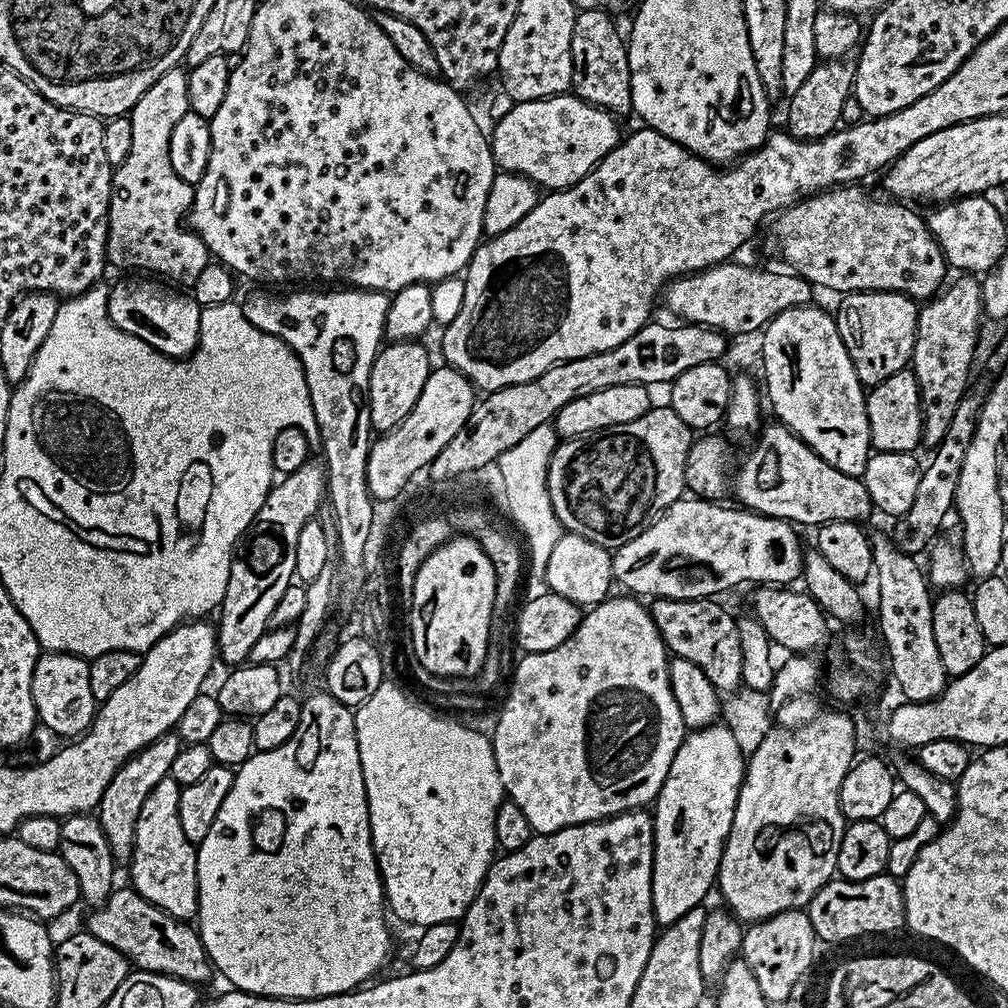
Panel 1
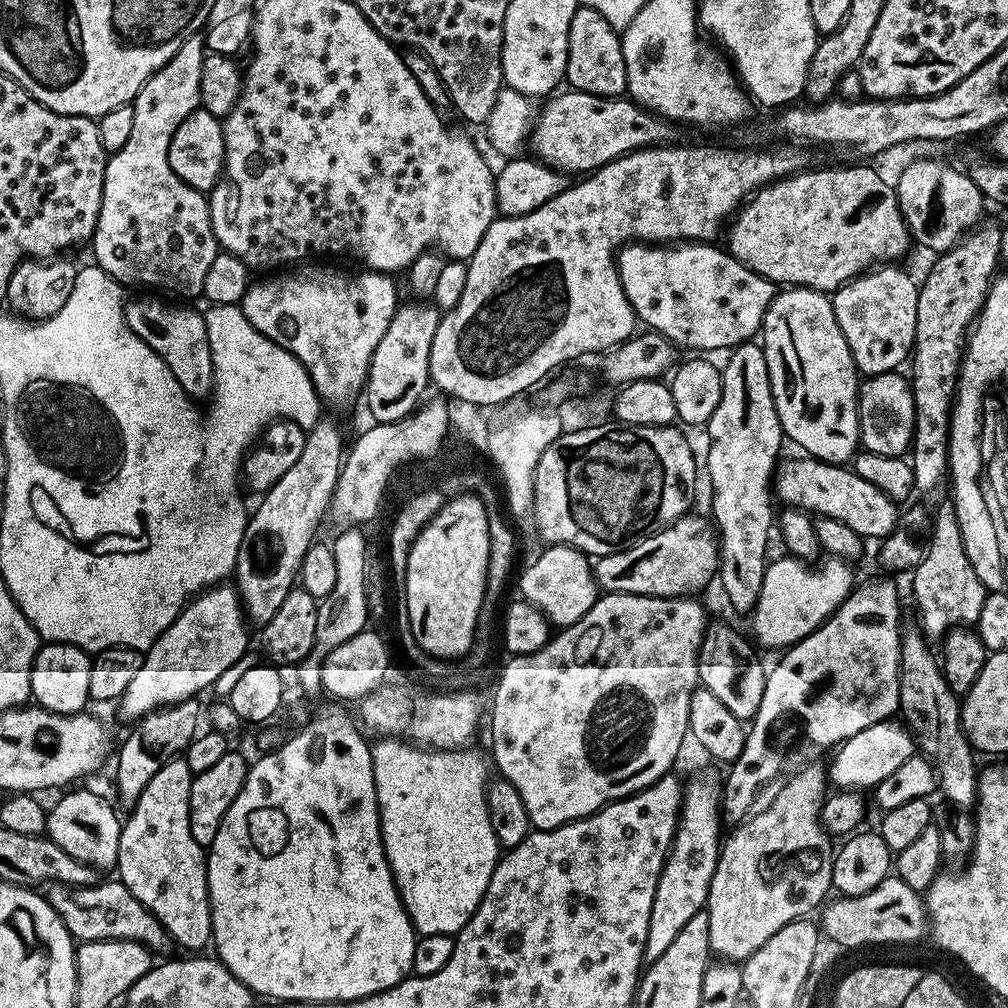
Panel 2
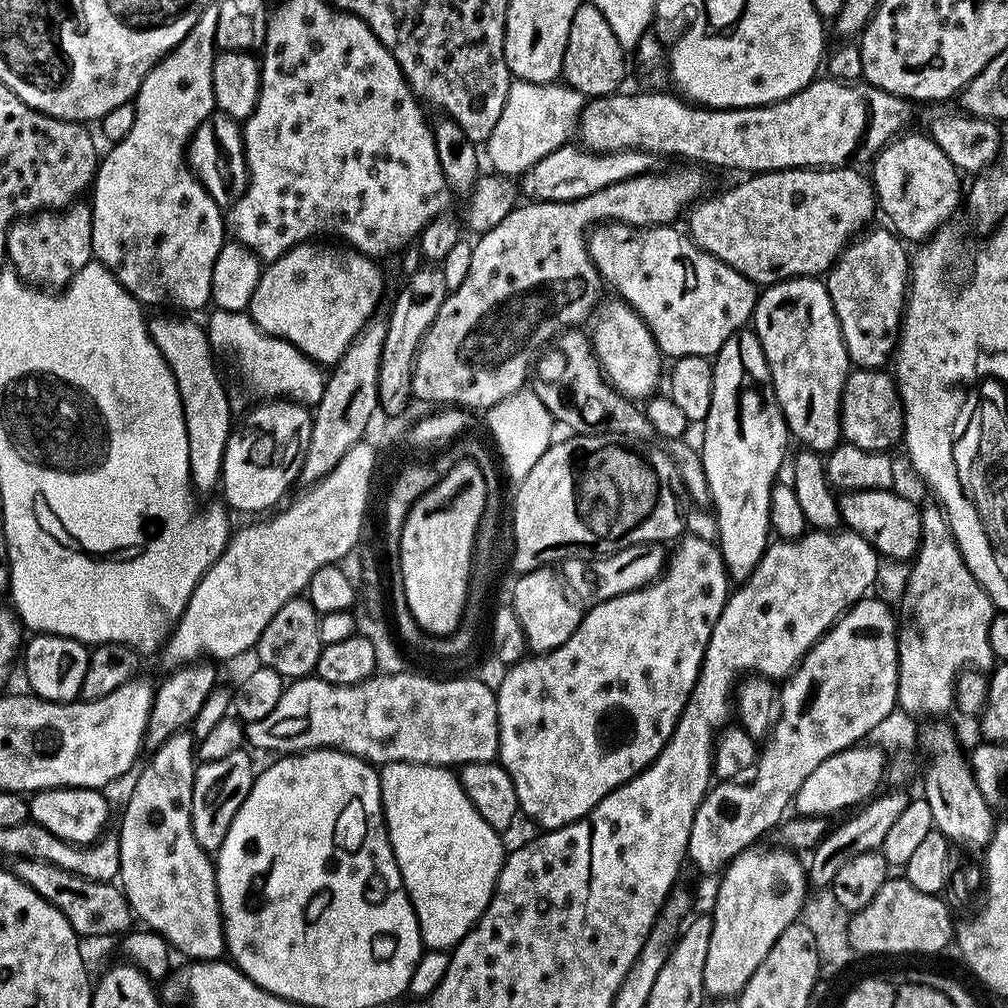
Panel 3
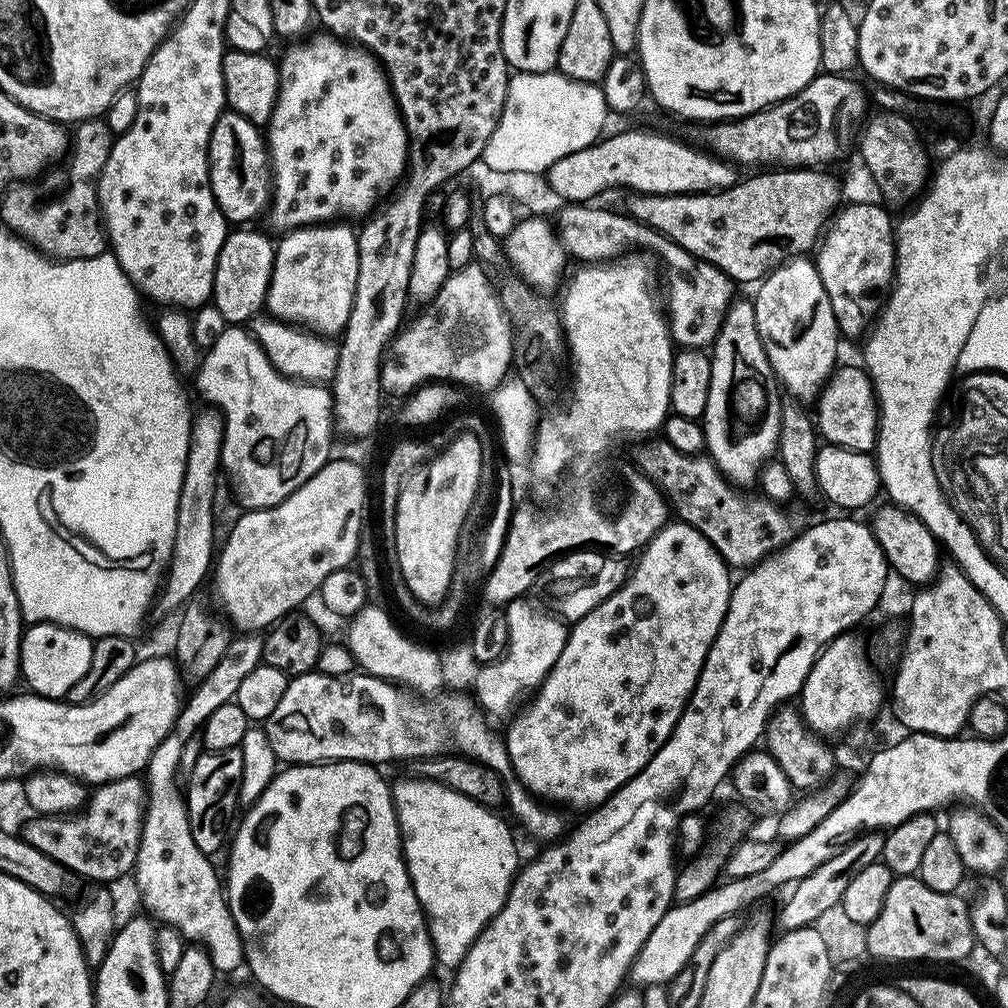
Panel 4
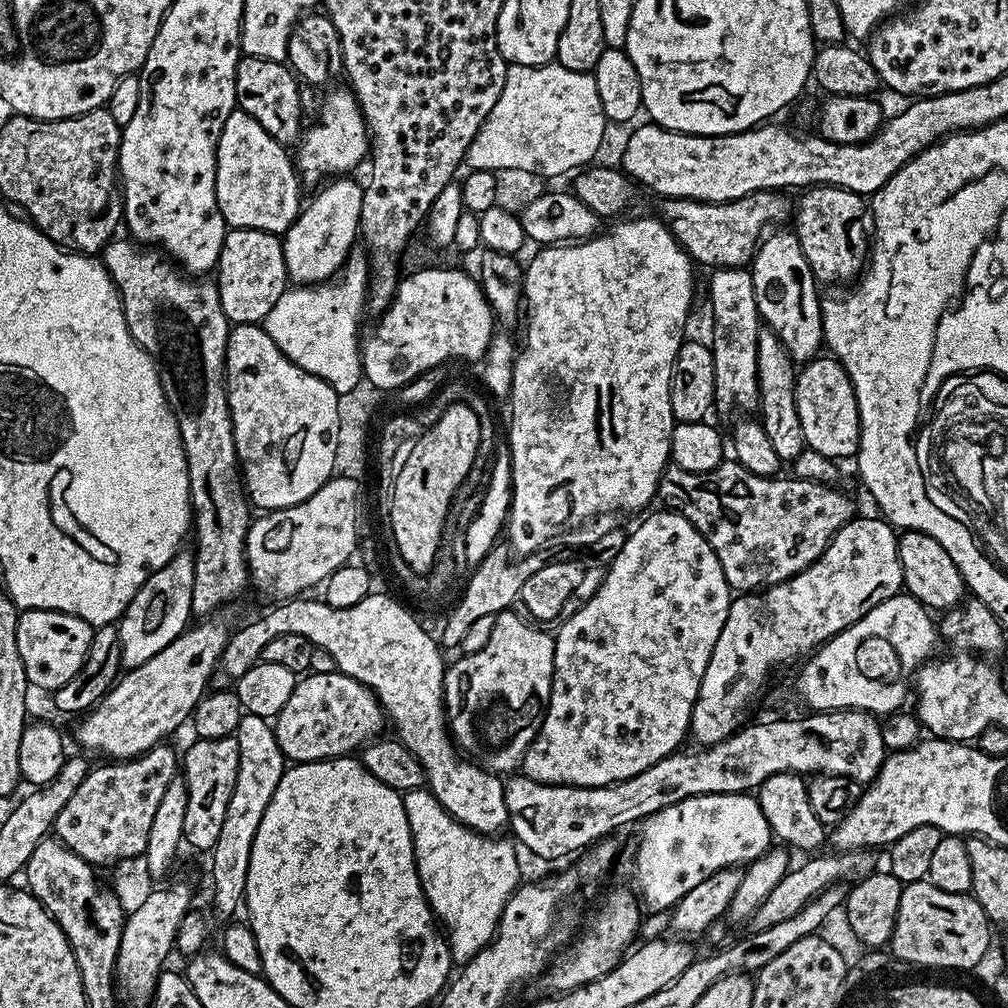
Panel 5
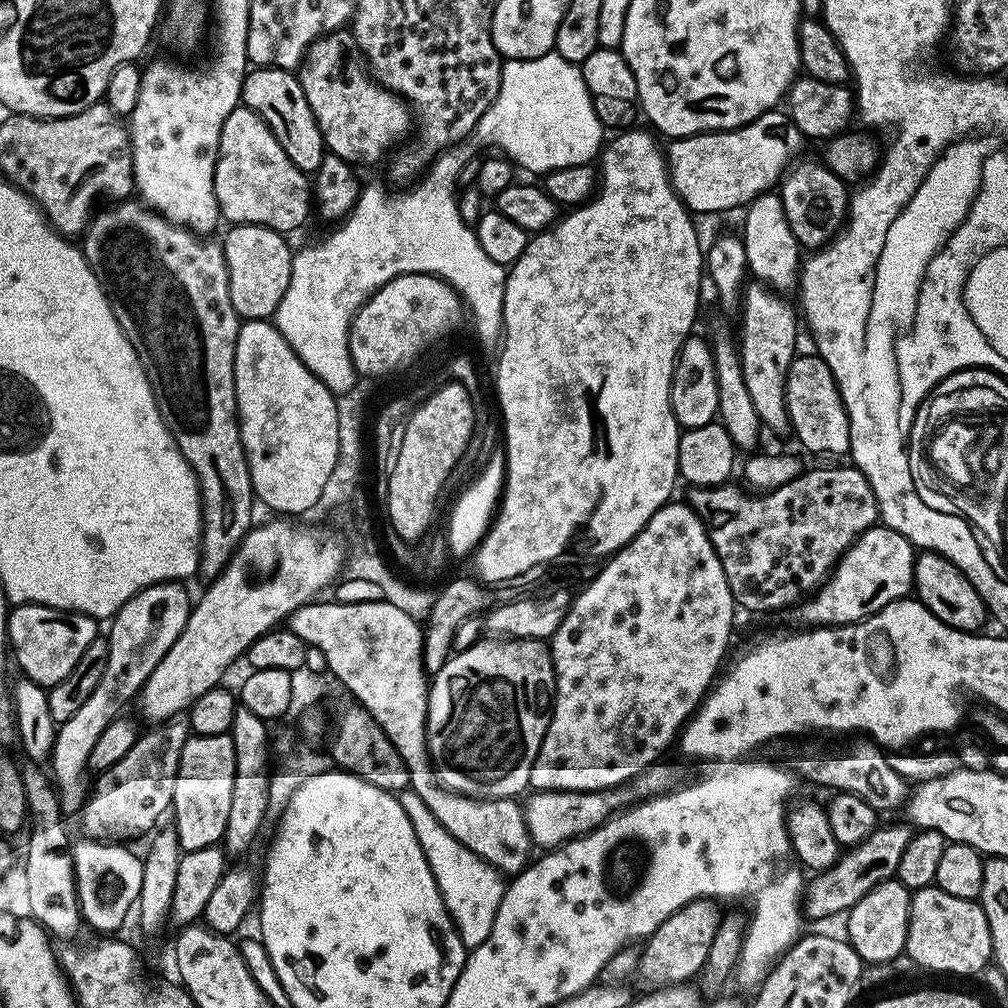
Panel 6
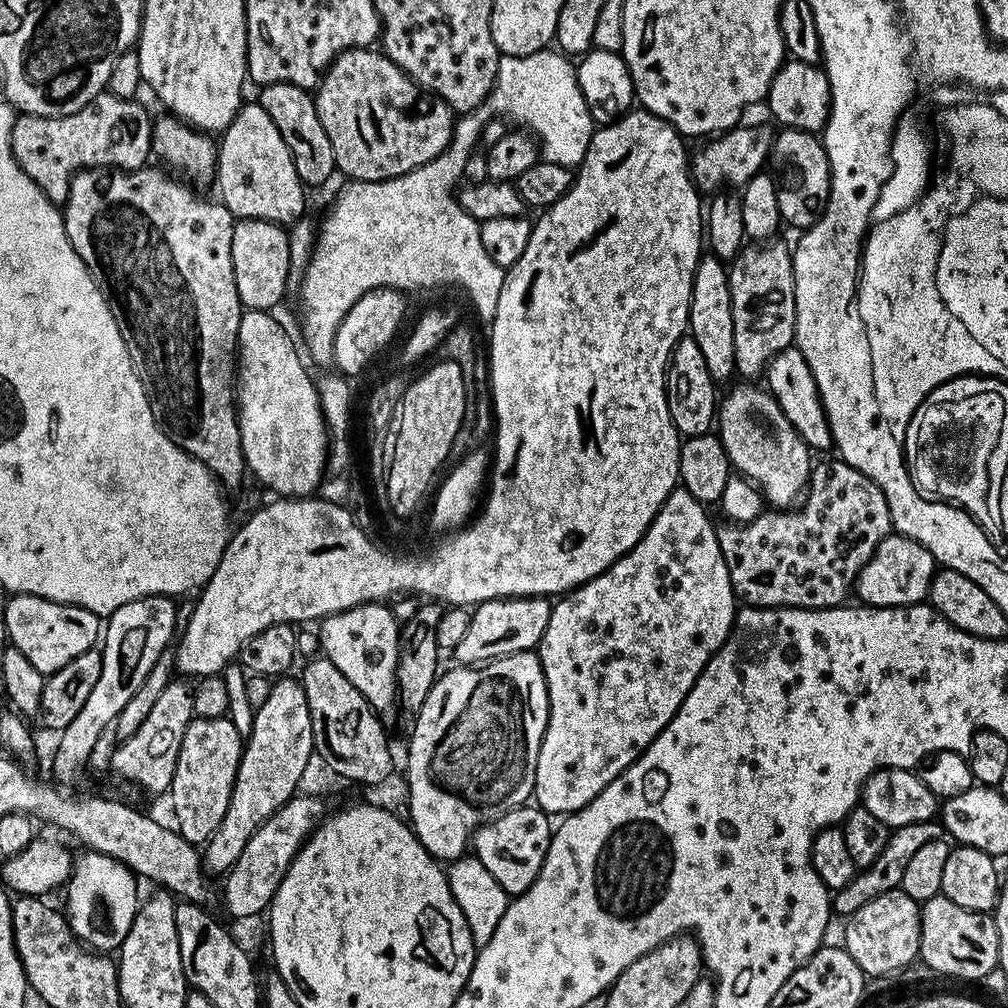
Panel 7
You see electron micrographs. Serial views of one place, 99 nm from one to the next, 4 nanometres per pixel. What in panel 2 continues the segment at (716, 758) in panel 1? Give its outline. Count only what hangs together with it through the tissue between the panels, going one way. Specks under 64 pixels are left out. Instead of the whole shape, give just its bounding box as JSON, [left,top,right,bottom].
[644,776,722,962]

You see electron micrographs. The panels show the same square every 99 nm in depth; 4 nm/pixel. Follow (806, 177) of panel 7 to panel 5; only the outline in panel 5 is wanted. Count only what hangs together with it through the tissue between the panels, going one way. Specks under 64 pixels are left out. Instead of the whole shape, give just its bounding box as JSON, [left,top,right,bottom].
[794,186,870,284]

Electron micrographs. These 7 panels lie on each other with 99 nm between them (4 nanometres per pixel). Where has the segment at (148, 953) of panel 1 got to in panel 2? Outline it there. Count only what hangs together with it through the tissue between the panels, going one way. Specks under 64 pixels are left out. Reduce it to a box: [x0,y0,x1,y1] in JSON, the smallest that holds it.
[46,878,173,954]

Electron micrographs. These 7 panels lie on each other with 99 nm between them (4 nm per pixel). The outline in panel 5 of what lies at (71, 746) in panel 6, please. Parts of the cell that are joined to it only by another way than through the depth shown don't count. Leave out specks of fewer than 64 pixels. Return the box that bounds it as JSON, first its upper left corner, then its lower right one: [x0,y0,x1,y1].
[118,550,194,670]

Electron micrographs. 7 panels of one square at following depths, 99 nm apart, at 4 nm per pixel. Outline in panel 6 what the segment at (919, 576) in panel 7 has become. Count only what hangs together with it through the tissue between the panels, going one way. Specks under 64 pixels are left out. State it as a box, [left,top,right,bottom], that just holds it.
[800,526,917,626]

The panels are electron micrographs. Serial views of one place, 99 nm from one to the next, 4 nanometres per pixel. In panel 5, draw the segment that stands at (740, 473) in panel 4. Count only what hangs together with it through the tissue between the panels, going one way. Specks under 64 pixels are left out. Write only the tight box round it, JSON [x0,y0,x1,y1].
[710,268,762,413]

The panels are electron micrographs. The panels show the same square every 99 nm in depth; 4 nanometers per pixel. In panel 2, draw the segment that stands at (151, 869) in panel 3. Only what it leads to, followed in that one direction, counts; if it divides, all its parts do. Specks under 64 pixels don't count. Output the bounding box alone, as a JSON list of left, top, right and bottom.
[115,758,212,948]

